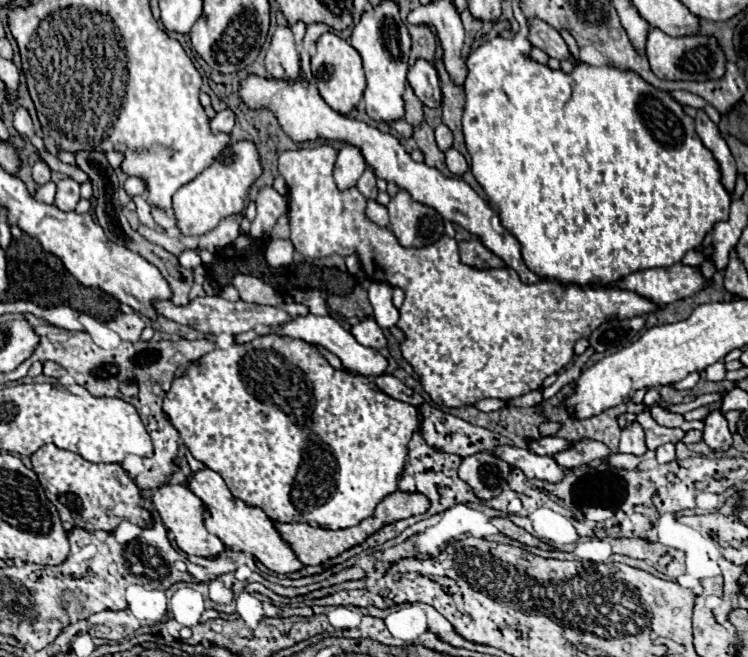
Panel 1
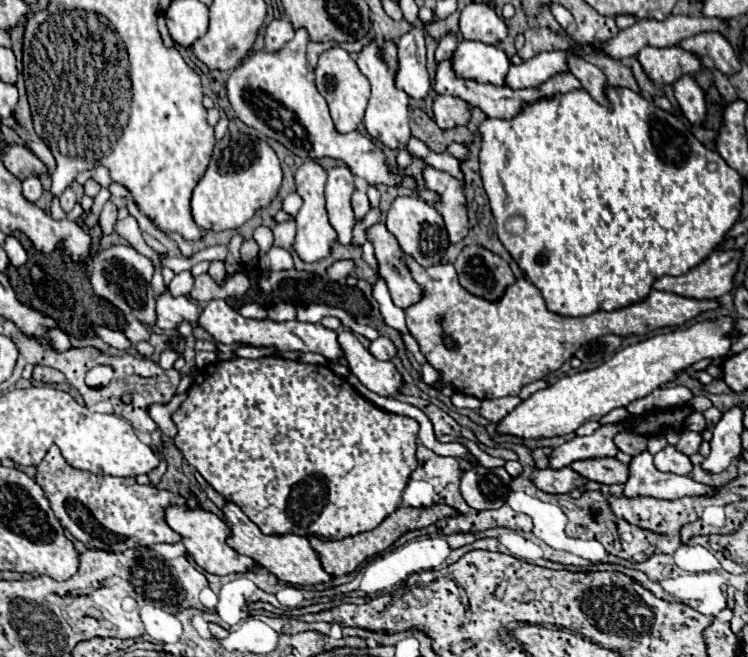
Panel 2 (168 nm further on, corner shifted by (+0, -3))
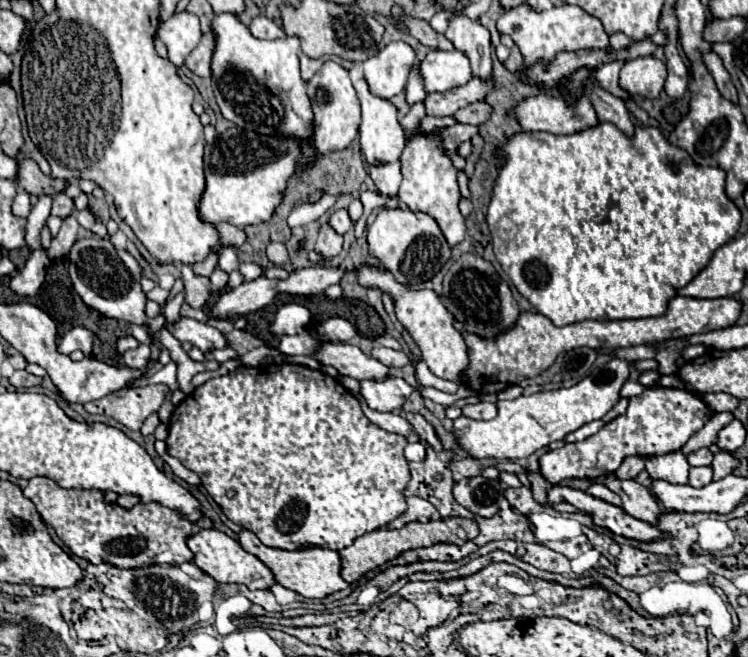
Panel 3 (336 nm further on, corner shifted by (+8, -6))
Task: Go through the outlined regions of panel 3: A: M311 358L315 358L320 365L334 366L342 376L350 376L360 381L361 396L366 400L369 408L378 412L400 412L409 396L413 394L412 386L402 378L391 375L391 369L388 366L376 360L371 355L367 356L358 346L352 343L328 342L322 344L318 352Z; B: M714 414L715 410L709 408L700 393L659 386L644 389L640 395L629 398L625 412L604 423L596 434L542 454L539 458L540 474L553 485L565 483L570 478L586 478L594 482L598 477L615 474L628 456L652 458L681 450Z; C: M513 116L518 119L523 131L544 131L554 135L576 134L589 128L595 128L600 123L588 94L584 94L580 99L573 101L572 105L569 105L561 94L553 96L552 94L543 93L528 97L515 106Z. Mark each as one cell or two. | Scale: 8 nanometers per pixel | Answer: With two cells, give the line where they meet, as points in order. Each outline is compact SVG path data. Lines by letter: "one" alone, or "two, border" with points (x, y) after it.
A: two, border (391, 376), (379, 381), (360, 381)
B: one
C: one

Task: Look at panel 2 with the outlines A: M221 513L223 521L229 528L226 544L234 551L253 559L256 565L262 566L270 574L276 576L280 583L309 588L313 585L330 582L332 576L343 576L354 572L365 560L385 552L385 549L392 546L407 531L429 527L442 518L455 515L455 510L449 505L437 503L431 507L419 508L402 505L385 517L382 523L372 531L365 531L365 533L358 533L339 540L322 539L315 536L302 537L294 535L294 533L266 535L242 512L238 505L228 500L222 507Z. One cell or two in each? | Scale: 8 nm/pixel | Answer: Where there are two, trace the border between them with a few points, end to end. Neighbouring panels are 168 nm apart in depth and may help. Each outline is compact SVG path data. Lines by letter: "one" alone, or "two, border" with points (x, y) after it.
A: two, border (307, 537), (307, 541), (315, 552), (320, 565), (331, 576)

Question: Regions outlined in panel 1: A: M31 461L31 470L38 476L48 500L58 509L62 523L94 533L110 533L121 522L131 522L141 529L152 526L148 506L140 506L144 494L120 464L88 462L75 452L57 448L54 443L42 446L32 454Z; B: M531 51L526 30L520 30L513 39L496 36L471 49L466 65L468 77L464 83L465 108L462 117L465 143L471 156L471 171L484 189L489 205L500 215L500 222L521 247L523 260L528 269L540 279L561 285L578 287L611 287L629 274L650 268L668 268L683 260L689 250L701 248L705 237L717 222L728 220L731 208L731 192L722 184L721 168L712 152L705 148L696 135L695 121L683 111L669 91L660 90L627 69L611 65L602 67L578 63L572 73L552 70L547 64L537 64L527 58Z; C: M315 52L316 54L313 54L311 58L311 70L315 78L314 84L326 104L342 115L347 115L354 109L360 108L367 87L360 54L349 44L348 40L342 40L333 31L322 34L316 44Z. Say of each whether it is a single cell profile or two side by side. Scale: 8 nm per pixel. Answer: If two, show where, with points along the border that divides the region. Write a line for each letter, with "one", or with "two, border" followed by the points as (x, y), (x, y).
A: one
B: one
C: one

